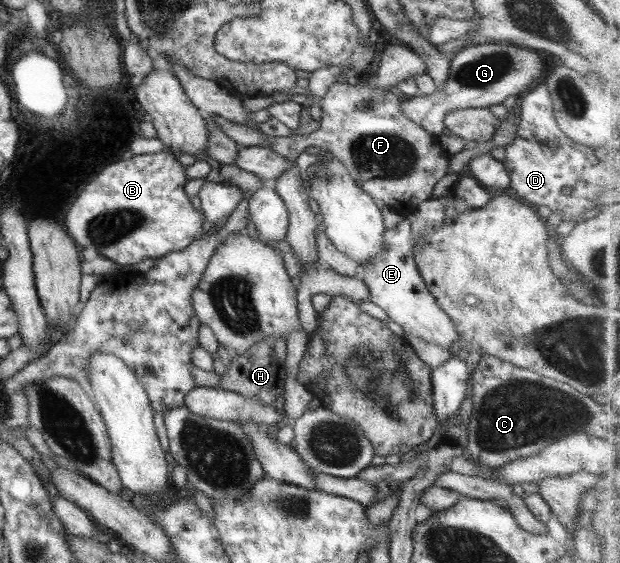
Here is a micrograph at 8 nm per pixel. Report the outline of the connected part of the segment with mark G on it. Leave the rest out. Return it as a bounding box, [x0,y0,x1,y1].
[400,42,544,138]

